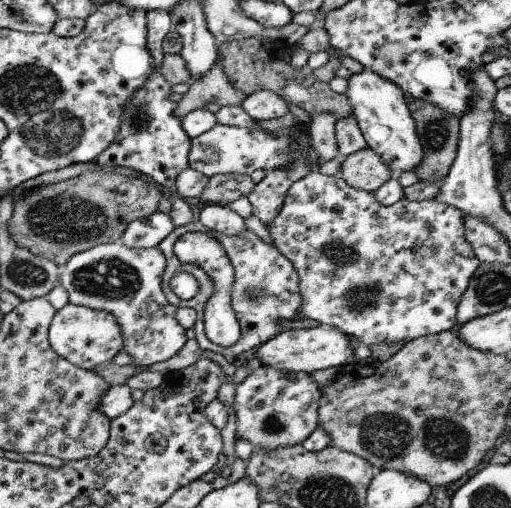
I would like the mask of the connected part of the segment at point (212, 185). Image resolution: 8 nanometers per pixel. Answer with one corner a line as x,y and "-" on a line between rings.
217,174
209,177
208,184
204,186
202,194
199,196
201,205
222,204
227,205
240,196
248,196
250,190
254,188
248,174

